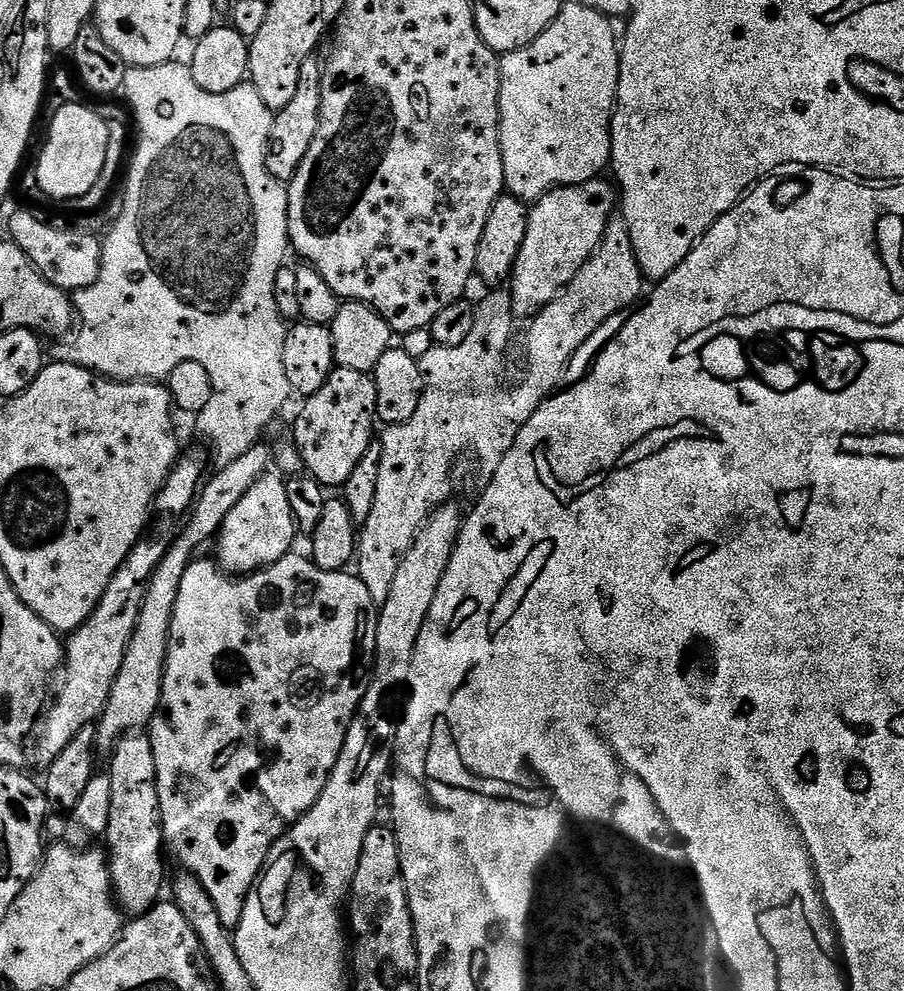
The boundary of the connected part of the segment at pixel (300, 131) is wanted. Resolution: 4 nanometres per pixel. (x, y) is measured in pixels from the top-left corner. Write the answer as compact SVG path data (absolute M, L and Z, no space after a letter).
M313 58L302 62L302 75L298 77L298 90L294 93L294 98L284 109L273 115L266 154L266 170L278 181L291 181L302 158L306 158L306 150L310 150L310 142L314 142L318 134L323 73L324 69L319 59Z

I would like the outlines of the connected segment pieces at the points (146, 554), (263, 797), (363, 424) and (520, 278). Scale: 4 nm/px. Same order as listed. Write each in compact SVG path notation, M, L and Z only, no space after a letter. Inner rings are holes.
M144 547L132 549L122 566L118 566L114 578L110 578L110 586L106 586L88 621L67 637L62 661L64 685L57 696L55 693L38 728L40 741L36 744L36 760L41 766L52 764L58 754L62 754L62 750L74 742L83 728L95 725L110 698L114 678L118 678L118 670L122 670L122 658L126 654L128 643L136 629L138 614L142 610L142 602L146 598L148 580L158 563L157 557L152 557L151 550Z
M286 555L269 568L262 568L243 578L233 578L225 574L215 559L193 559L186 574L182 574L182 584L178 586L178 598L174 602L174 614L168 631L160 705L150 721L164 848L169 857L172 855L180 863L179 867L183 871L194 874L198 882L202 882L206 894L210 894L210 902L214 902L218 910L218 918L222 918L224 927L229 930L239 926L246 898L264 871L272 845L318 802L338 762L338 754L366 694L376 663L378 606L374 598L370 598L370 590L366 590L359 575L352 573L351 576L351 571L348 570L327 572L313 564L307 555L296 555Z
M337 367L330 374L330 378L314 395L303 401L300 413L296 416L296 440L294 447L299 453L299 459L303 467L311 477L316 479L320 485L329 486L336 484L342 486L354 474L354 466L362 462L362 454L374 442L372 427L377 427L376 418L376 382L369 373L350 370L349 368Z
M604 178L565 184L562 188L551 188L531 205L526 242L522 242L510 281L510 308L517 317L531 318L542 311L596 253L606 234L606 226L614 219L618 208L617 189L609 184Z

